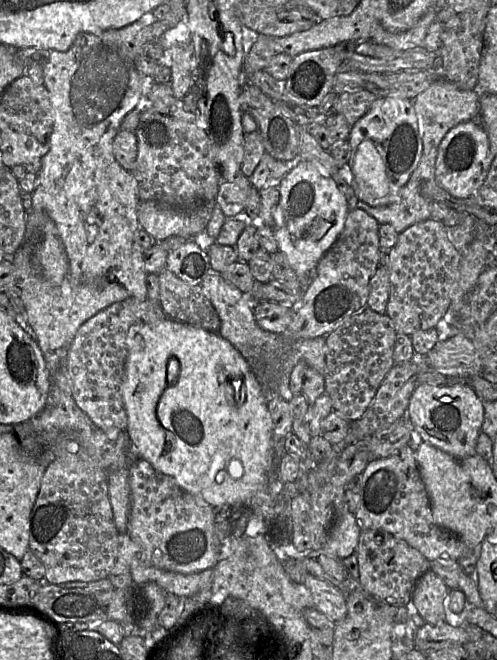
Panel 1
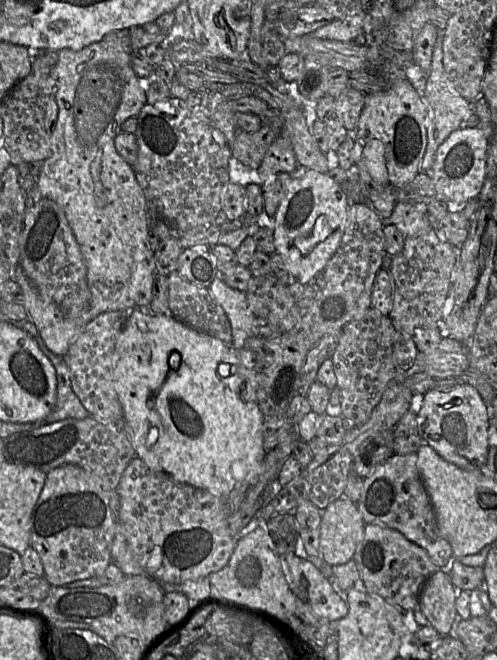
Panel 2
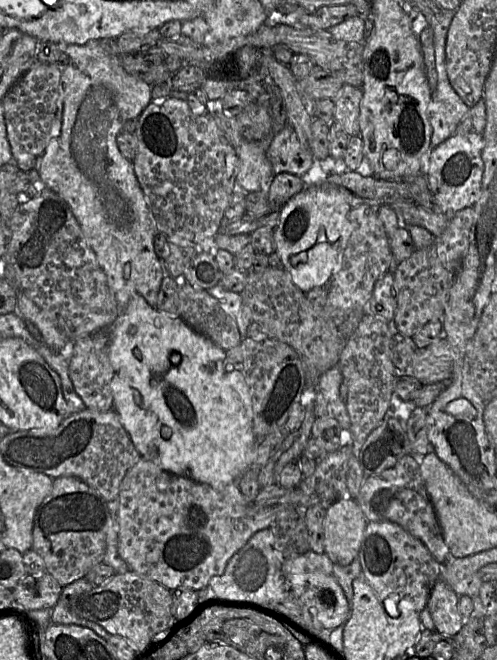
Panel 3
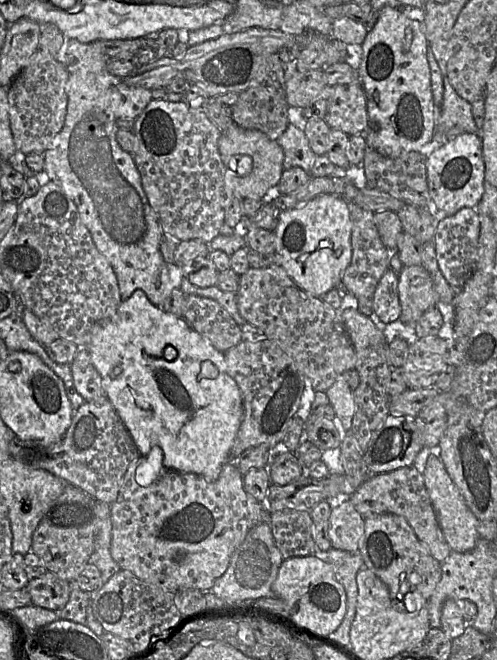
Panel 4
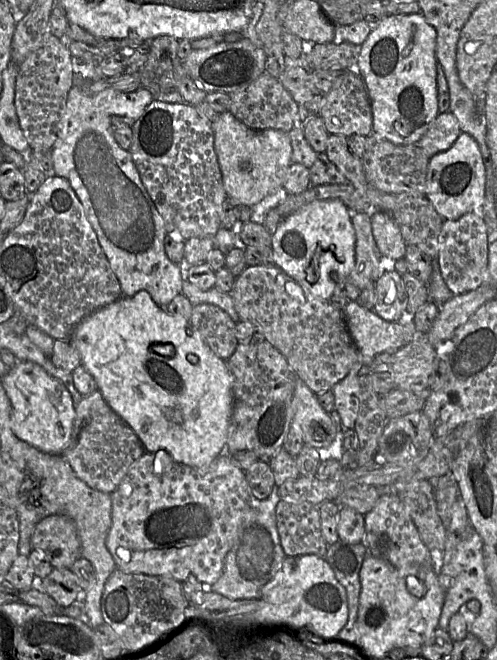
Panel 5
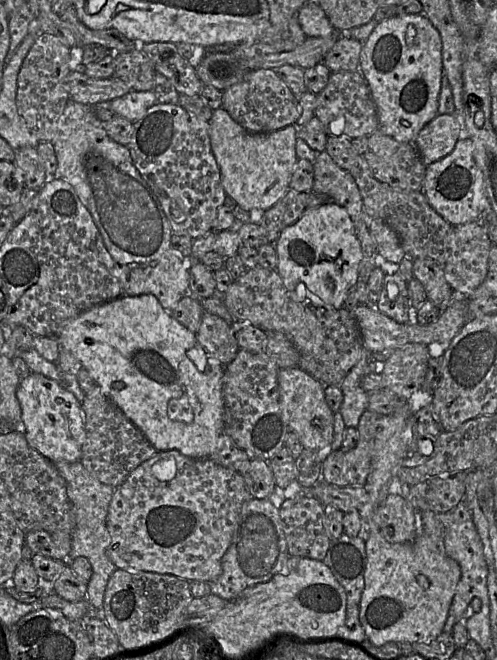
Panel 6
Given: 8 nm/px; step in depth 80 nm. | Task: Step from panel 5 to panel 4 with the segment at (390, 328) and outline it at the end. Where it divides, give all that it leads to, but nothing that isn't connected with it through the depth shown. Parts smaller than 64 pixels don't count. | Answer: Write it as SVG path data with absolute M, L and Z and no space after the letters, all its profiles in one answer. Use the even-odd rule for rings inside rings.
M347 307L339 312L355 351L387 345L383 332L386 324L381 323L374 312L370 317L361 314L355 307Z

